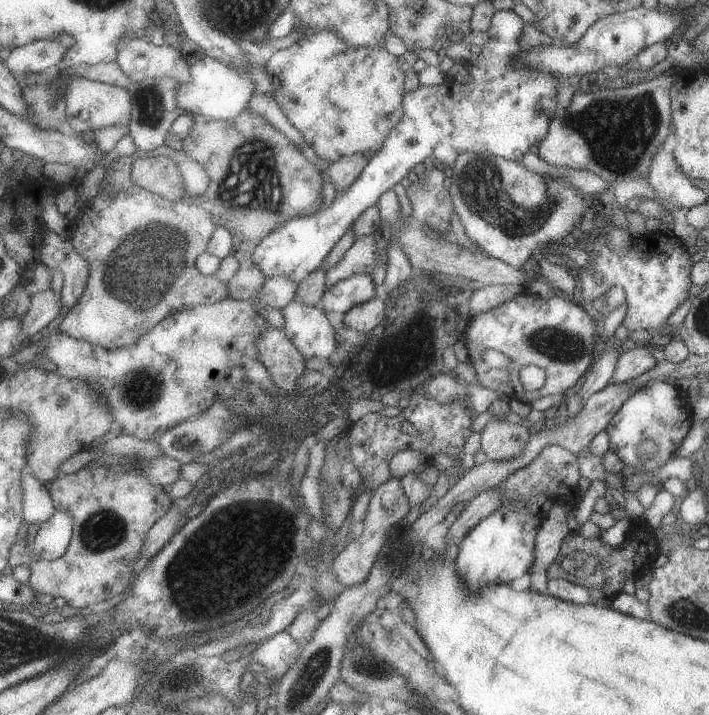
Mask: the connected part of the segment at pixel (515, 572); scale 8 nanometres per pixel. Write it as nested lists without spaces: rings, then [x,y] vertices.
[[[505,503],[478,524],[459,545],[455,561],[457,572],[460,573],[461,580],[469,585],[469,590],[477,592],[491,584],[510,584],[515,578],[529,572],[531,562],[534,561],[536,530],[541,522],[539,517],[529,514],[525,507],[515,512]]]

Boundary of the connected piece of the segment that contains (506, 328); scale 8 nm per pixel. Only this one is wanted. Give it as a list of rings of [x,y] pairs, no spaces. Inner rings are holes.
[[[517,294],[501,306],[472,317],[464,333],[465,347],[476,371],[478,382],[489,389],[498,390],[509,399],[532,404],[542,396],[557,398],[573,386],[594,361],[600,350],[597,323],[574,299],[557,294],[542,298],[536,294]],[[485,350],[497,350],[511,362],[507,368],[491,368],[483,360]],[[527,364],[539,366],[545,372],[545,382],[539,390],[526,391],[519,382],[519,370]]]

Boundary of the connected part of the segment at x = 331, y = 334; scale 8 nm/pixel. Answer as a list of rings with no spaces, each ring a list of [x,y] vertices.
[[[293,299],[293,302],[286,306],[281,313],[284,315],[284,329],[286,330],[289,340],[301,350],[301,354],[305,358],[329,358],[337,348],[337,340],[335,340],[335,328],[329,322],[329,318],[325,316],[325,310],[316,306],[307,306],[299,300]]]

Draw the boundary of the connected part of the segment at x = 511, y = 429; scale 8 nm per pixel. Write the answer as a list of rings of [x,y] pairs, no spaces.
[[[500,418],[491,419],[481,431],[481,450],[487,459],[497,462],[517,458],[531,433],[521,425],[504,422]]]

